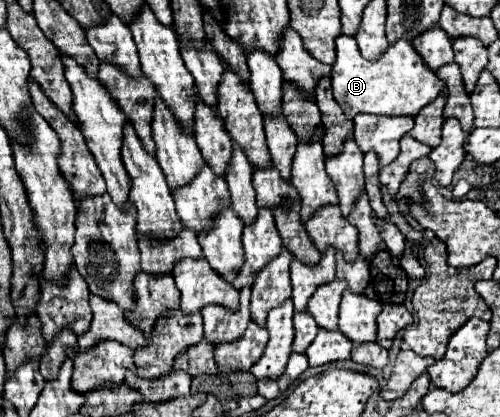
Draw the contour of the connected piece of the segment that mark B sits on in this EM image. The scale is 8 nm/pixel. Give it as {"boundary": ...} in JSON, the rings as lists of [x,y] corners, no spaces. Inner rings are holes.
{"boundary":[[[339,36],[335,42],[337,58],[331,66],[329,78],[333,84],[333,96],[349,120],[361,112],[379,116],[417,116],[419,110],[433,102],[443,90],[443,82],[425,66],[407,40],[389,46],[377,62],[365,60],[351,36]]]}

